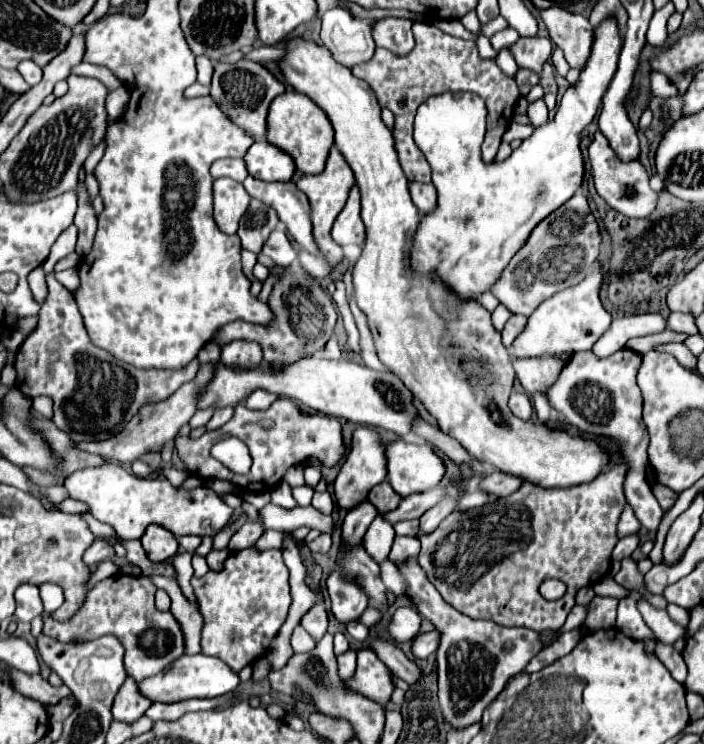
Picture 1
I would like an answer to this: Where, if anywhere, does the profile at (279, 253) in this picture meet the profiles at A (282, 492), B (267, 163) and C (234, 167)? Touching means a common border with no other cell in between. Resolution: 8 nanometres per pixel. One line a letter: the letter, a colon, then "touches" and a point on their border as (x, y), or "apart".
A: apart
B: apart
C: apart

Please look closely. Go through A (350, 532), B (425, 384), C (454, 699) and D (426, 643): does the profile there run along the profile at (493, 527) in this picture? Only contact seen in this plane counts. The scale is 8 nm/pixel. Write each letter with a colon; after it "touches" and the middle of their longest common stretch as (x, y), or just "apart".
A: apart
B: touches (566, 486)
C: touches (467, 614)
D: apart

